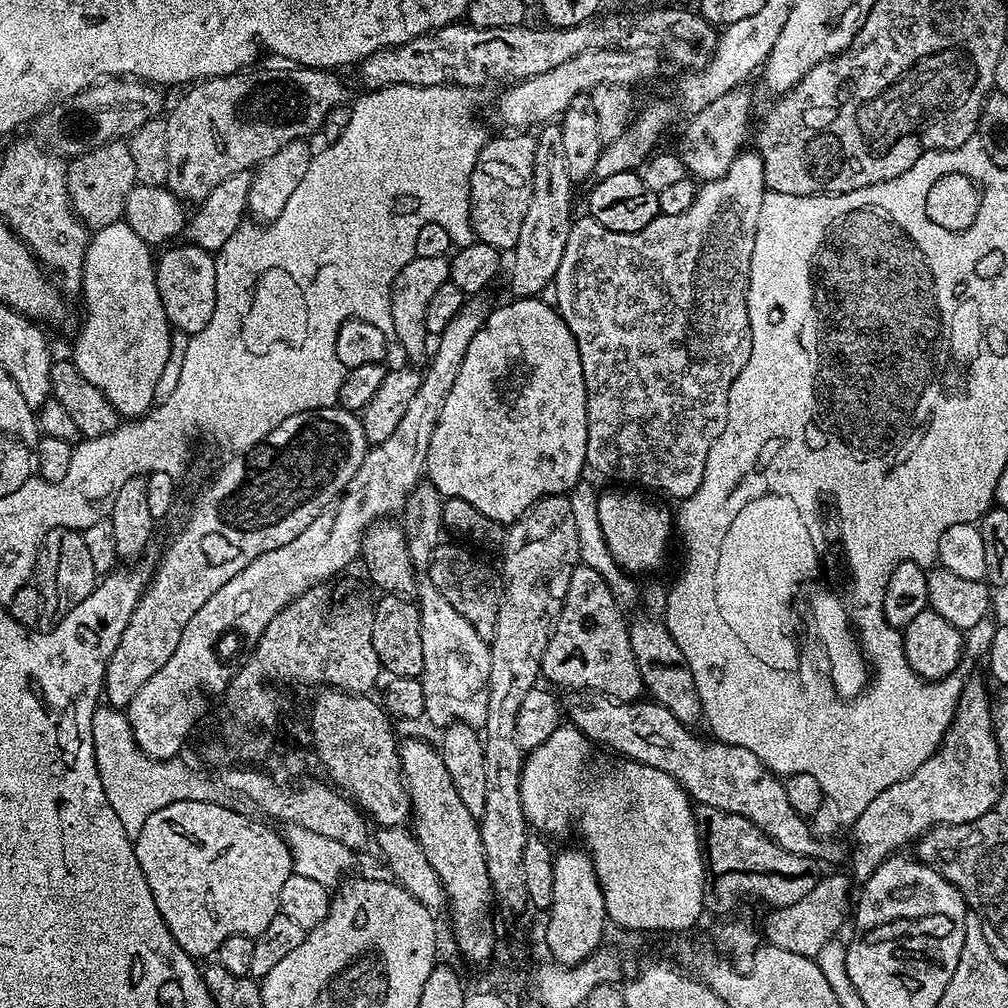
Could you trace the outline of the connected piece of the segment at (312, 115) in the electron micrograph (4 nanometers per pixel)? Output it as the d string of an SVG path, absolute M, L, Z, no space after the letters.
M303 66L260 68L231 72L228 76L213 76L193 83L188 92L166 116L168 141L166 154L170 158L166 187L182 202L201 202L220 182L232 174L255 169L266 158L278 154L282 146L295 140L312 138L324 127L326 114L334 106L345 103L344 84L332 70L317 70Z

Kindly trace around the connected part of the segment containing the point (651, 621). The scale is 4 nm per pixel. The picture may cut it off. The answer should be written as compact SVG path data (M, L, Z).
M637 615L628 626L628 641L634 662L638 666L638 674L642 678L647 695L655 703L666 706L678 722L692 726L702 716L700 695L694 686L694 674L690 674L690 662L682 658L682 650L678 650L678 642L670 634L663 619L652 616Z

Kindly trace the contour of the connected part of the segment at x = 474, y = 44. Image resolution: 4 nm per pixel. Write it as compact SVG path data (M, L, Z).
M652 8L649 12L608 12L582 22L573 28L528 28L529 26L510 26L509 28L479 28L467 22L447 24L426 32L416 38L410 38L392 48L382 48L370 54L358 64L360 80L365 89L389 88L395 84L410 86L438 86L439 84L456 84L460 88L476 90L479 84L488 84L491 80L500 80L505 76L508 82L529 80L532 76L546 74L554 66L562 66L566 58L582 54L582 50L602 50L603 48L651 48L657 54L669 56L684 70L695 70L711 56L716 48L718 32L709 24L699 11L688 8Z

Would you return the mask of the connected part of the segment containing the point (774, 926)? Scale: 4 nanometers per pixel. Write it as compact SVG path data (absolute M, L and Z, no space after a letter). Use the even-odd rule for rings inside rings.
M823 876L817 879L816 885L794 906L771 909L764 920L762 936L771 947L790 950L790 954L816 957L818 950L826 946L837 935L836 931L850 916L850 896L848 900L848 880L844 876Z

